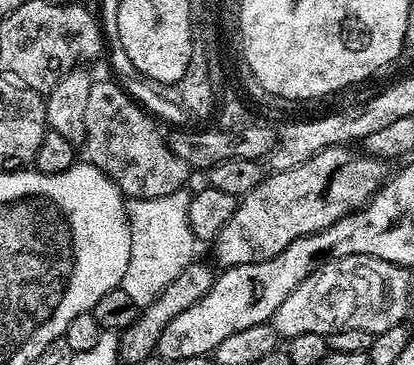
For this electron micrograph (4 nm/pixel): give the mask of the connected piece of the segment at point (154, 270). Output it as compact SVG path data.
M188 189L174 191L163 198L127 201L126 216L129 218L129 264L121 287L128 298L139 308L146 307L172 282L184 266L193 263L196 241L188 226L188 206L191 192Z

